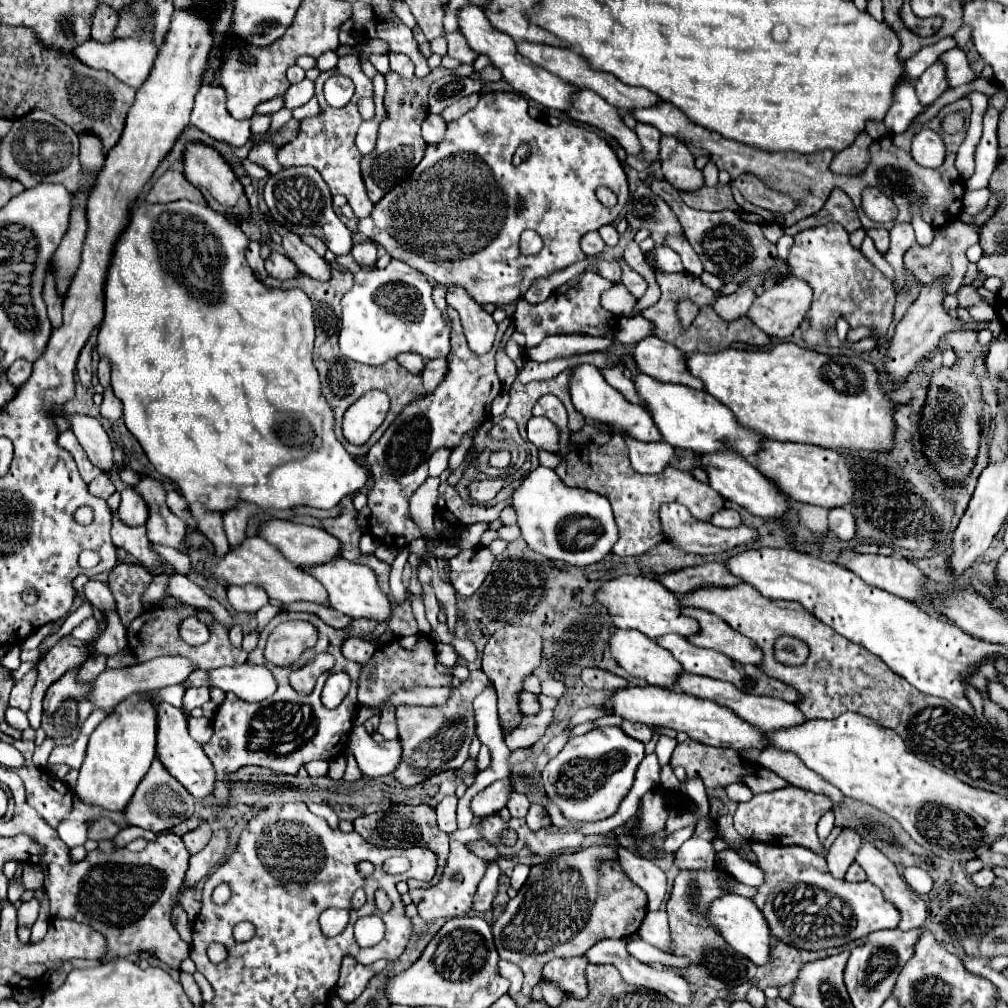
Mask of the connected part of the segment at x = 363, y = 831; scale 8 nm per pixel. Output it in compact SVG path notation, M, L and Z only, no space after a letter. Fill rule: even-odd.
M428 803L418 807L396 807L390 811L378 811L370 815L362 815L354 821L354 831L360 833L368 843L378 847L426 847L436 851L438 863L444 865L448 859L448 833L440 831L436 823L436 809Z

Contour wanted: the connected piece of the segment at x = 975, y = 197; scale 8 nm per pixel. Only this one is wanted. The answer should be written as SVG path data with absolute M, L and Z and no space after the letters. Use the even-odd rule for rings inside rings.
M989 188L966 191L963 199L963 211L976 215L976 211L980 211L980 207L984 207L984 203L988 203L990 194Z

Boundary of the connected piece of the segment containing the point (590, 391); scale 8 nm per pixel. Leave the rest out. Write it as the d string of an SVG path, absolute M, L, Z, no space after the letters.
M584 363L584 365L578 365L572 369L572 375L570 375L570 395L572 395L572 403L576 407L578 413L582 413L586 419L592 419L594 423L606 423L612 427L614 433L618 431L624 431L628 435L632 435L634 439L640 439L640 441L660 441L662 435L650 415L648 409L640 407L640 405L632 405L628 403L614 387L610 387L606 383L606 379L602 377L600 369L590 365L590 363Z

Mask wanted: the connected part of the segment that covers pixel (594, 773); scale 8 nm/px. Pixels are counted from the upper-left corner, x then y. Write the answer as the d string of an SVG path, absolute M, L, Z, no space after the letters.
M598 727L568 739L564 749L548 761L540 785L568 821L602 821L618 811L642 759L644 745L624 735L620 727Z

